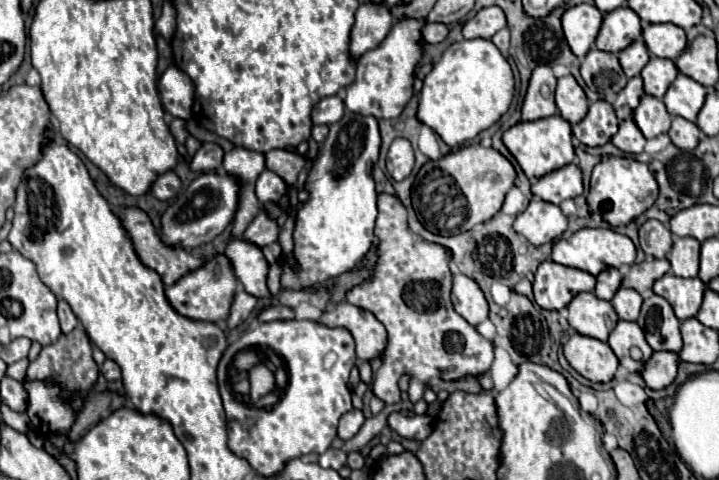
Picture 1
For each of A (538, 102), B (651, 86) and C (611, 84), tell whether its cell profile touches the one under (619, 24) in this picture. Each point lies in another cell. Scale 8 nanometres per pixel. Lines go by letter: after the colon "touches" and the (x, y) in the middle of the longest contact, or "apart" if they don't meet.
A: apart
B: apart
C: touches (605, 50)

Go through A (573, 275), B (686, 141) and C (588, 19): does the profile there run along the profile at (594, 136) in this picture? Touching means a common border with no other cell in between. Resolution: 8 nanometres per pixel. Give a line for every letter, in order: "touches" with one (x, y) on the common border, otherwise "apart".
A: apart
B: apart
C: apart

